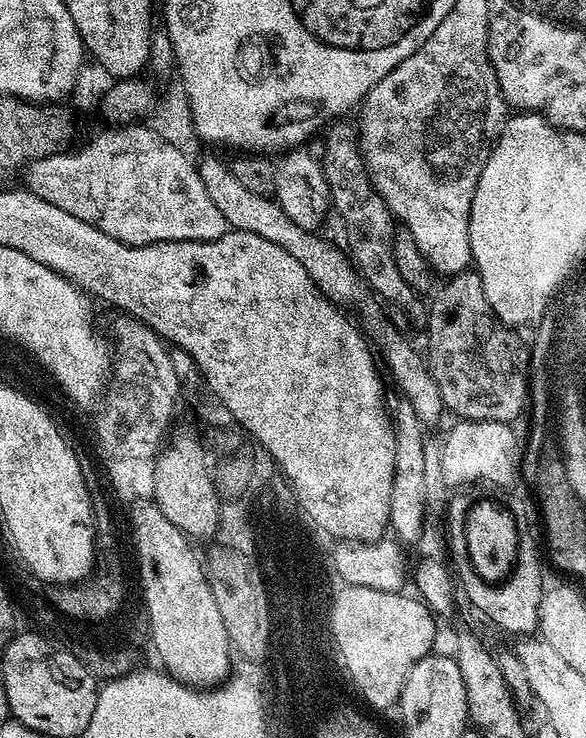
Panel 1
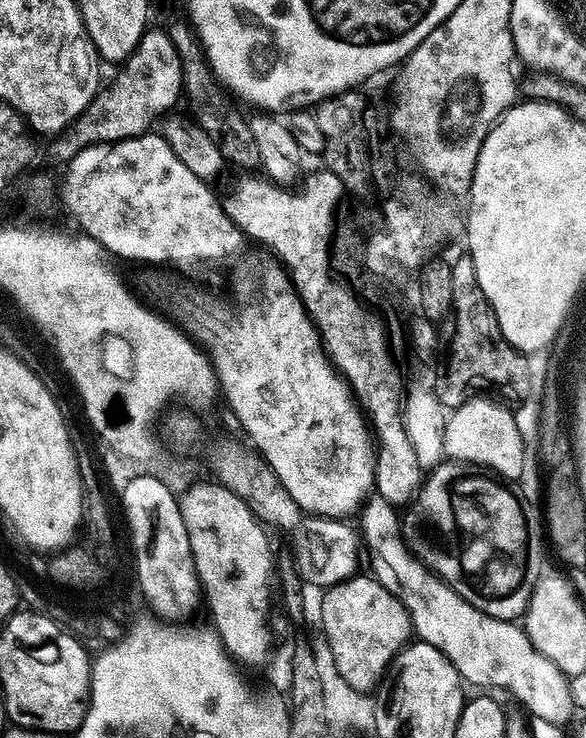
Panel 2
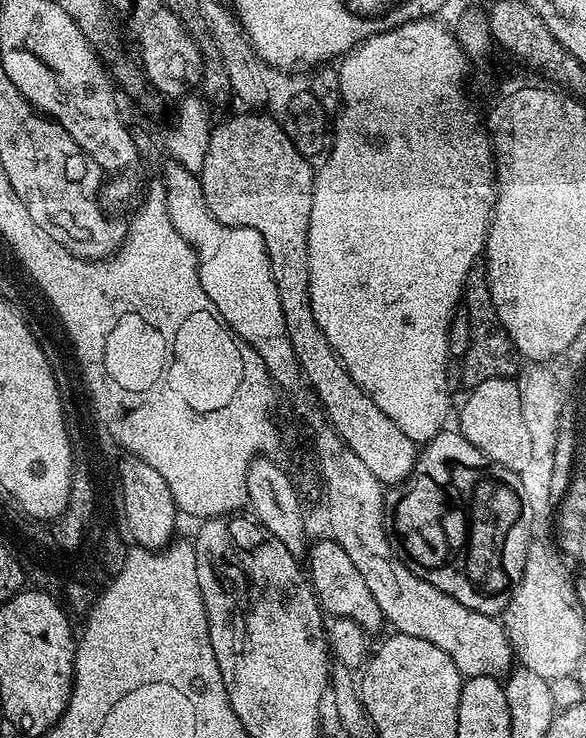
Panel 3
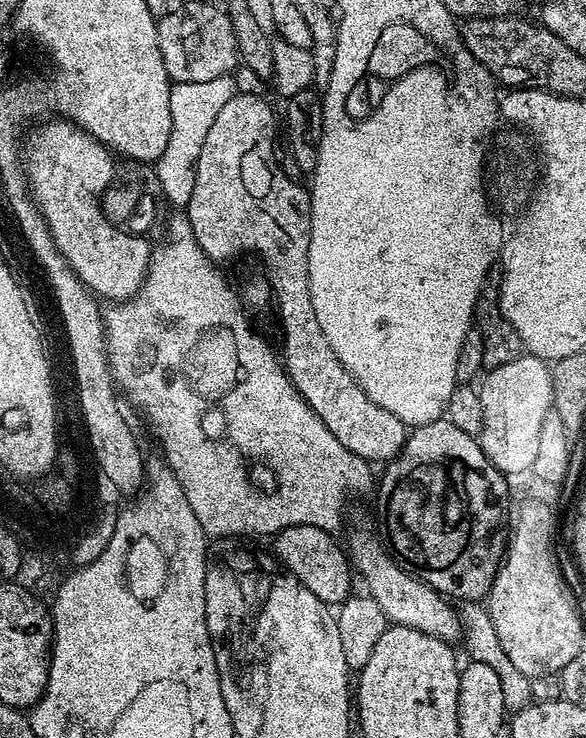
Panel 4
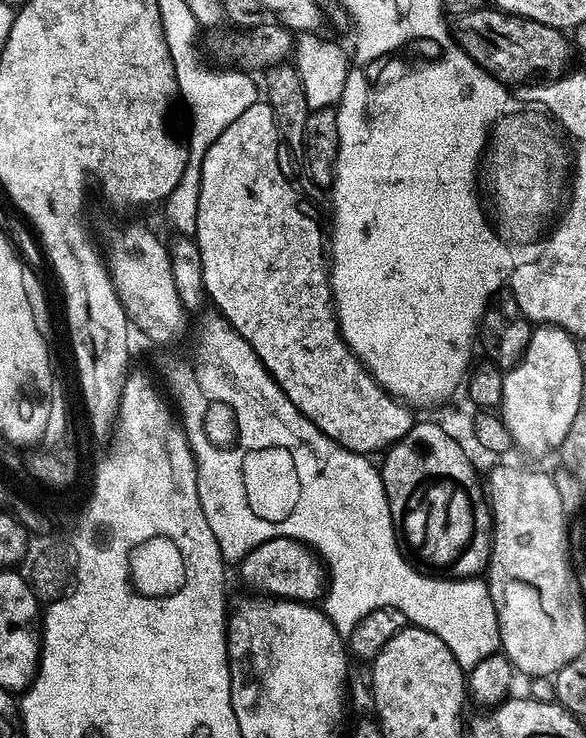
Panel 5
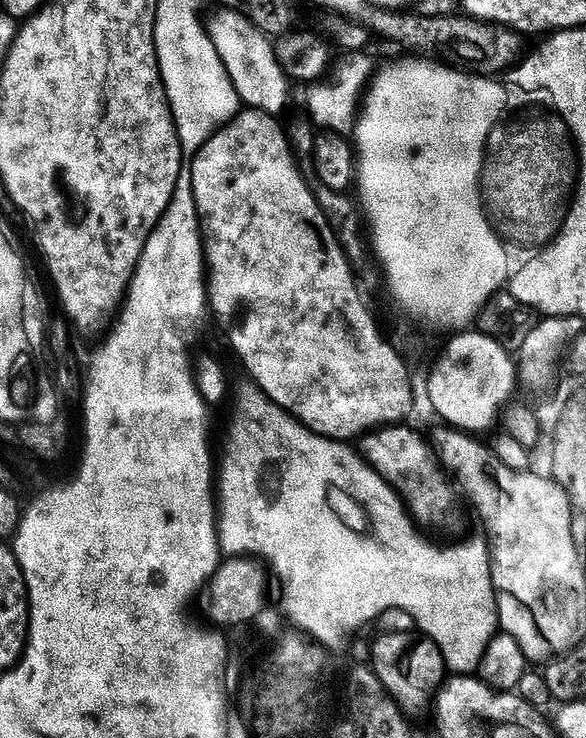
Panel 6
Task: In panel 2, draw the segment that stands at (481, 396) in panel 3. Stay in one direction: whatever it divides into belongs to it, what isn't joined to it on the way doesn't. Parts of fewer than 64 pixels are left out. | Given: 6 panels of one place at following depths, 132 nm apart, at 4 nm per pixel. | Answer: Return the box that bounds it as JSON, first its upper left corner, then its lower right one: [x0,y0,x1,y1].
[444,398,526,481]

